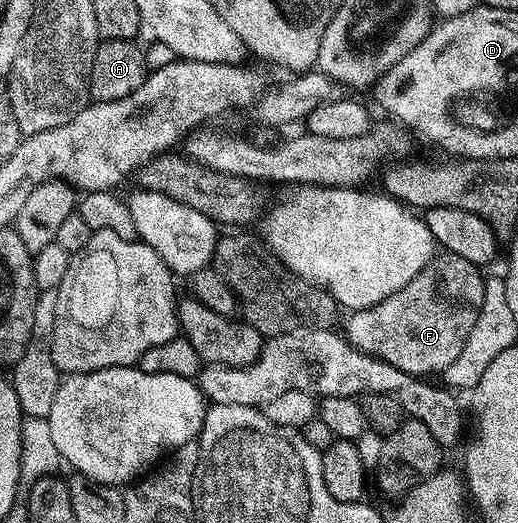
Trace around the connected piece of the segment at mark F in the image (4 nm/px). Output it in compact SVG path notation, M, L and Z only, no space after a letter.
M448 255L445 263L436 271L436 279L432 273L415 279L406 290L391 295L381 301L378 307L368 307L364 311L355 312L352 318L352 335L350 342L357 351L365 351L378 359L386 360L390 365L402 369L417 377L436 377L462 353L467 337L474 327L479 315L479 307L483 303L485 276L480 276L481 268L477 264L458 255Z

